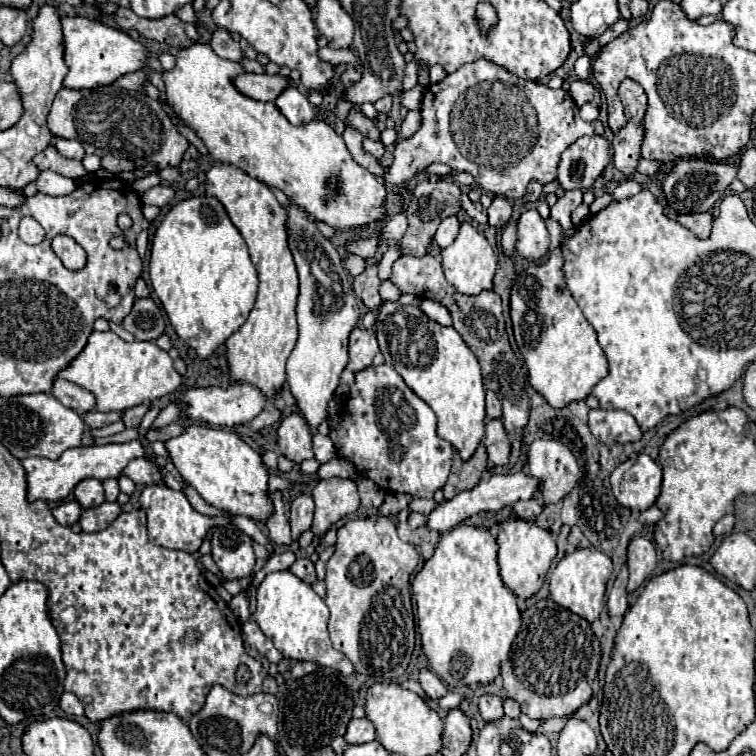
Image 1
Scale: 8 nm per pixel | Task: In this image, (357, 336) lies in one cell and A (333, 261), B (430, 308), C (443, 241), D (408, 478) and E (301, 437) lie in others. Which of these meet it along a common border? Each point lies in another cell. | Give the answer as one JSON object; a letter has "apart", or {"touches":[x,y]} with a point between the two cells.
{"A":{"touches":[348,347]},"B":"apart","C":"apart","D":{"touches":[363,369]},"E":"apart"}

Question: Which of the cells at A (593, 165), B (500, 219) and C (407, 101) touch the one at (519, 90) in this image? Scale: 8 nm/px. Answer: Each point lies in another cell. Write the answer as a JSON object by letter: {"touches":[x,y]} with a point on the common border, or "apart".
{"A":{"touches":[570,145]},"B":{"touches":[503,197]},"C":{"touches":[423,97]}}

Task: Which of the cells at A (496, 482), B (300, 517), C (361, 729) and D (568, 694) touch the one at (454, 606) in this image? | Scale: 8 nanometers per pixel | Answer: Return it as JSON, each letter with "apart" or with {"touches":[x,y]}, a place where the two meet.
{"A":{"touches":[453,527]},"B":"apart","C":"apart","D":{"touches":[511,646]}}

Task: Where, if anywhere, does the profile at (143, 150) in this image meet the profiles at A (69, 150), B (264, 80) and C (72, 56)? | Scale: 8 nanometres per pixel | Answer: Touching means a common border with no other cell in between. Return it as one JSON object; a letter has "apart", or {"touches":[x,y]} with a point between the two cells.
{"A":{"touches":[72,139]},"B":"apart","C":{"touches":[89,88]}}

